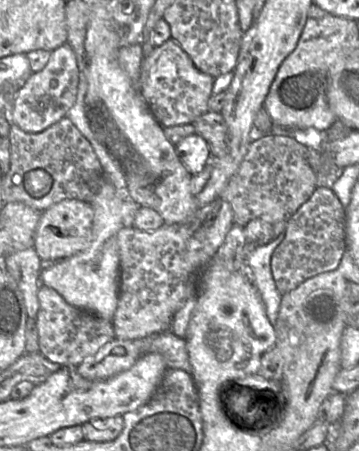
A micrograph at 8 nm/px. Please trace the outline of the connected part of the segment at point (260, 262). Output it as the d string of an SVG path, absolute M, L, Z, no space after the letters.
M280 233L278 237L265 245L247 246L246 253L246 262L250 268L255 287L272 324L278 317L281 295L272 276L271 258L275 248L283 241L284 237L285 233Z

